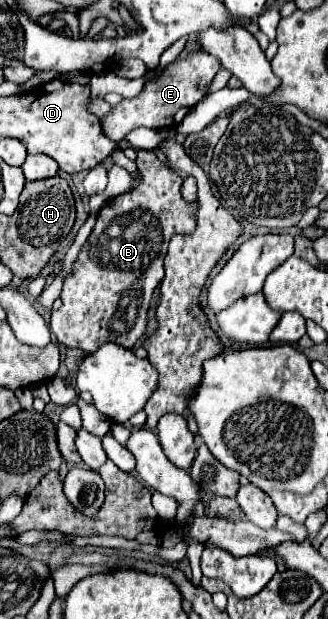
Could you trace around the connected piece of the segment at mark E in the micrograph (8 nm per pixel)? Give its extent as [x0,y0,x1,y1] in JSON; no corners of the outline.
[102,51,220,141]

